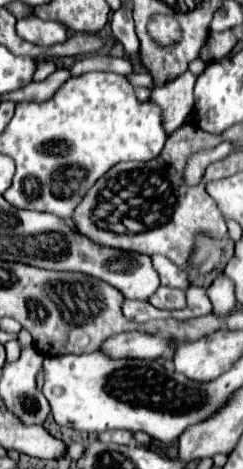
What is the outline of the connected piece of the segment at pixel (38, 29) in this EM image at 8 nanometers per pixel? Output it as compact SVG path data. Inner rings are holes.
M30 16L24 20L18 20L16 24L16 32L22 40L32 42L40 48L48 48L54 44L62 44L66 42L66 26L60 22L46 22L40 20L38 16Z

